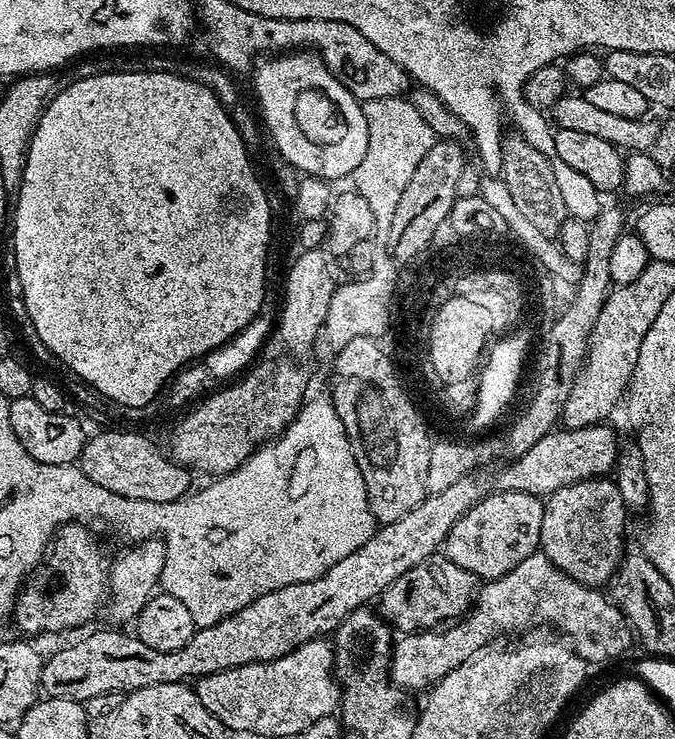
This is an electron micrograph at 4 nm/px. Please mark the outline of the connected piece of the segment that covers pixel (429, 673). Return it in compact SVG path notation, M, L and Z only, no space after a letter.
M538 550L530 554L530 558L518 562L518 566L510 570L510 574L502 574L502 578L481 583L472 607L459 620L447 626L401 635L395 641L390 657L390 679L401 690L431 689L432 685L446 678L450 670L462 666L462 662L474 658L479 652L485 651L486 646L496 642L491 640L496 640L499 636L508 636L511 632L532 632L543 624L549 624L550 627L565 632L560 634L566 637L572 651L577 652L589 665L604 664L611 656L622 655L634 644L634 631L622 613L619 603L613 602L608 596L604 597L600 592L603 591L599 587L578 582L570 578L570 574L558 570L558 566L554 566L554 562L550 562L550 558Z

